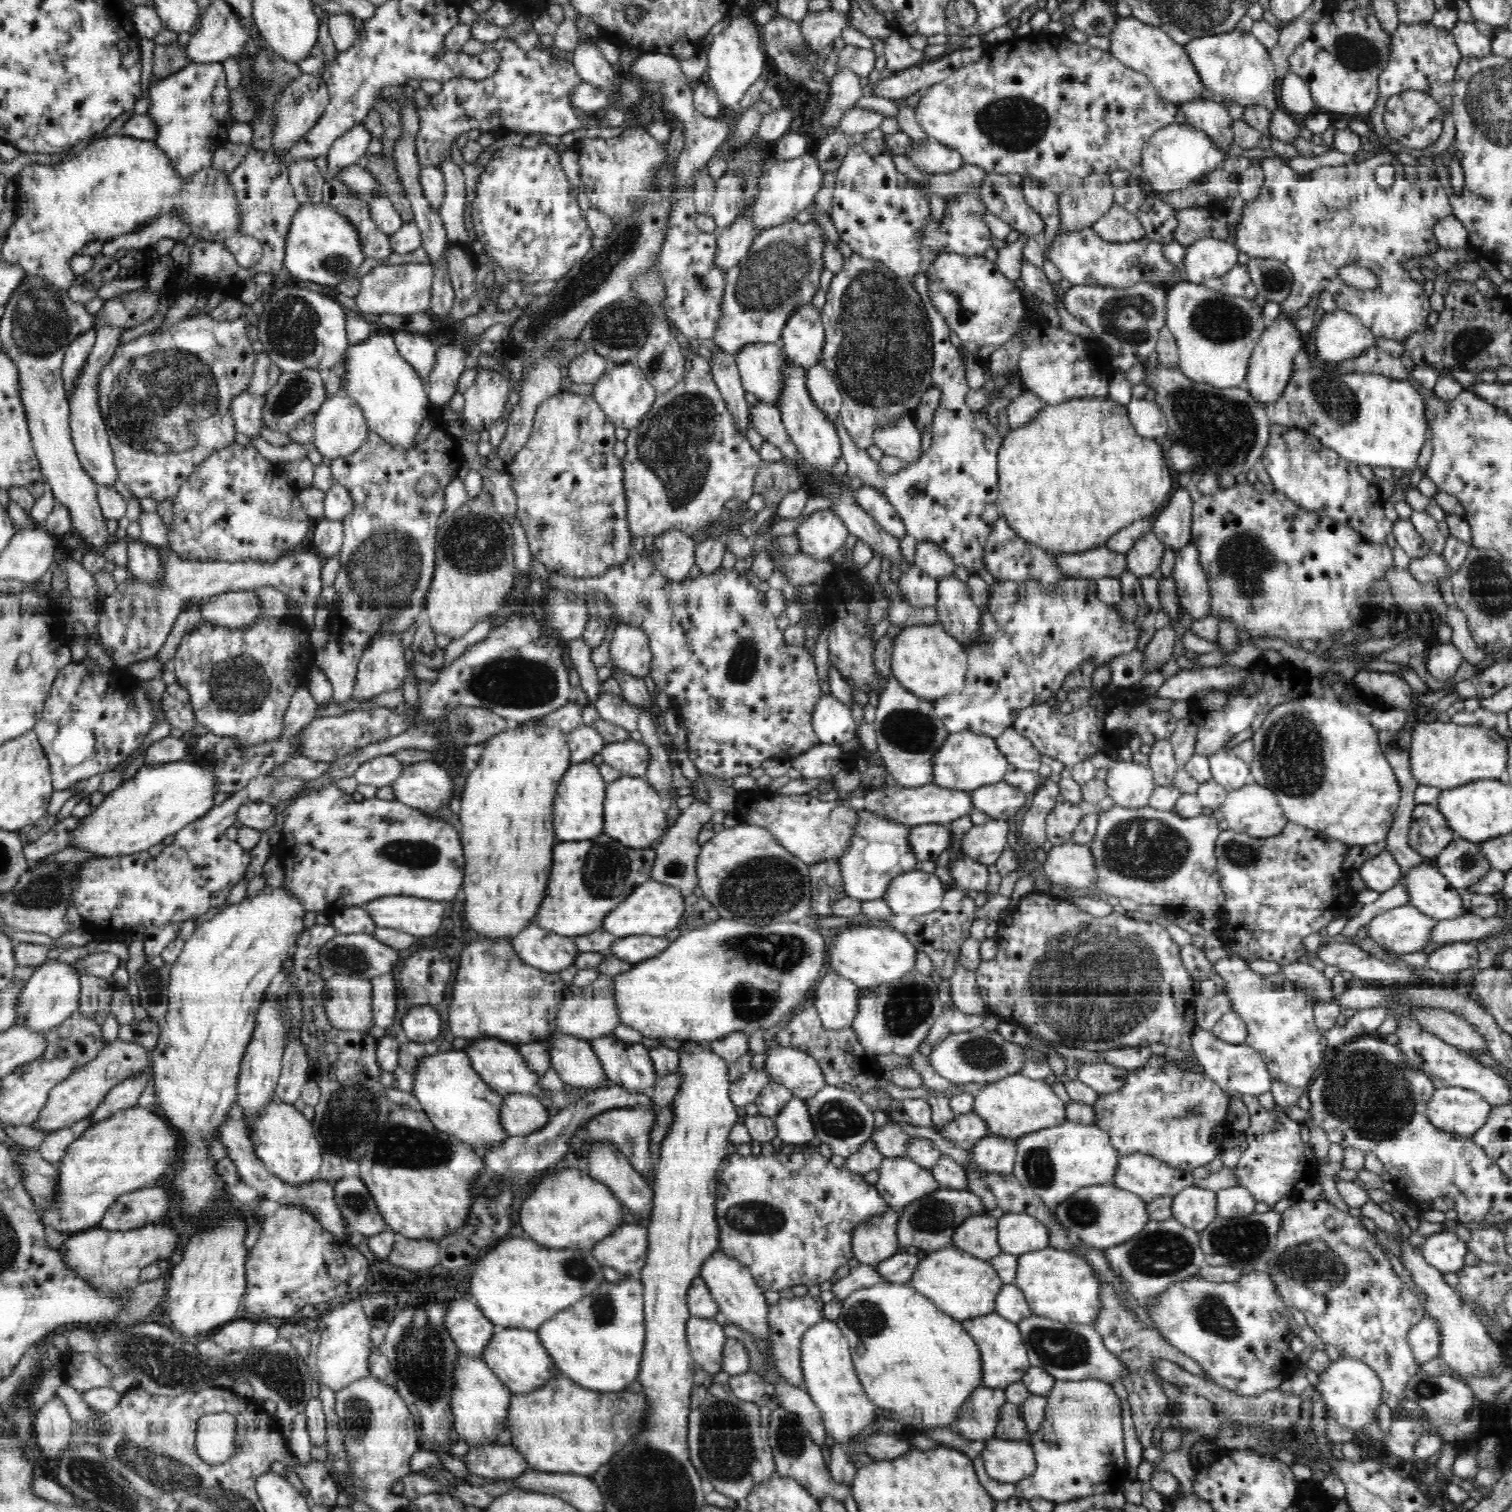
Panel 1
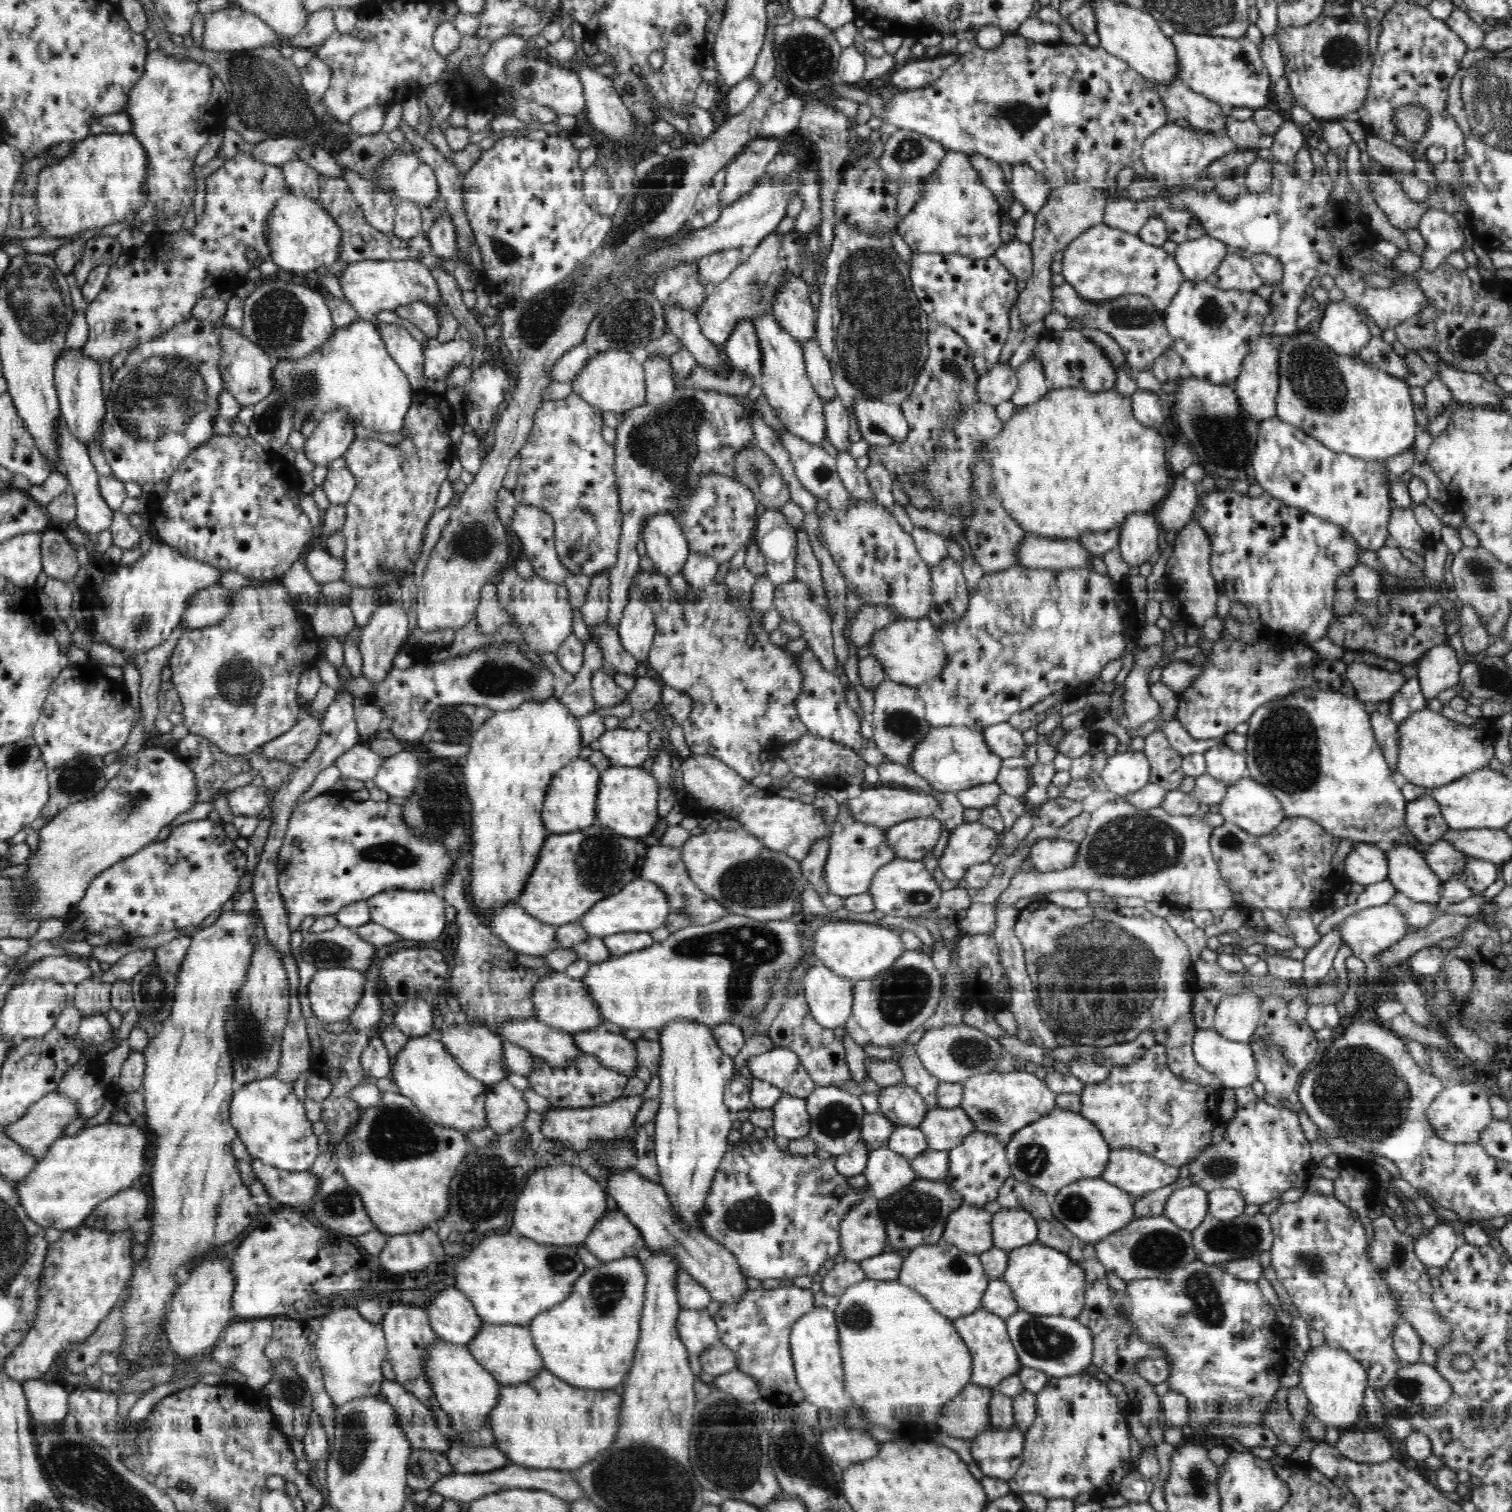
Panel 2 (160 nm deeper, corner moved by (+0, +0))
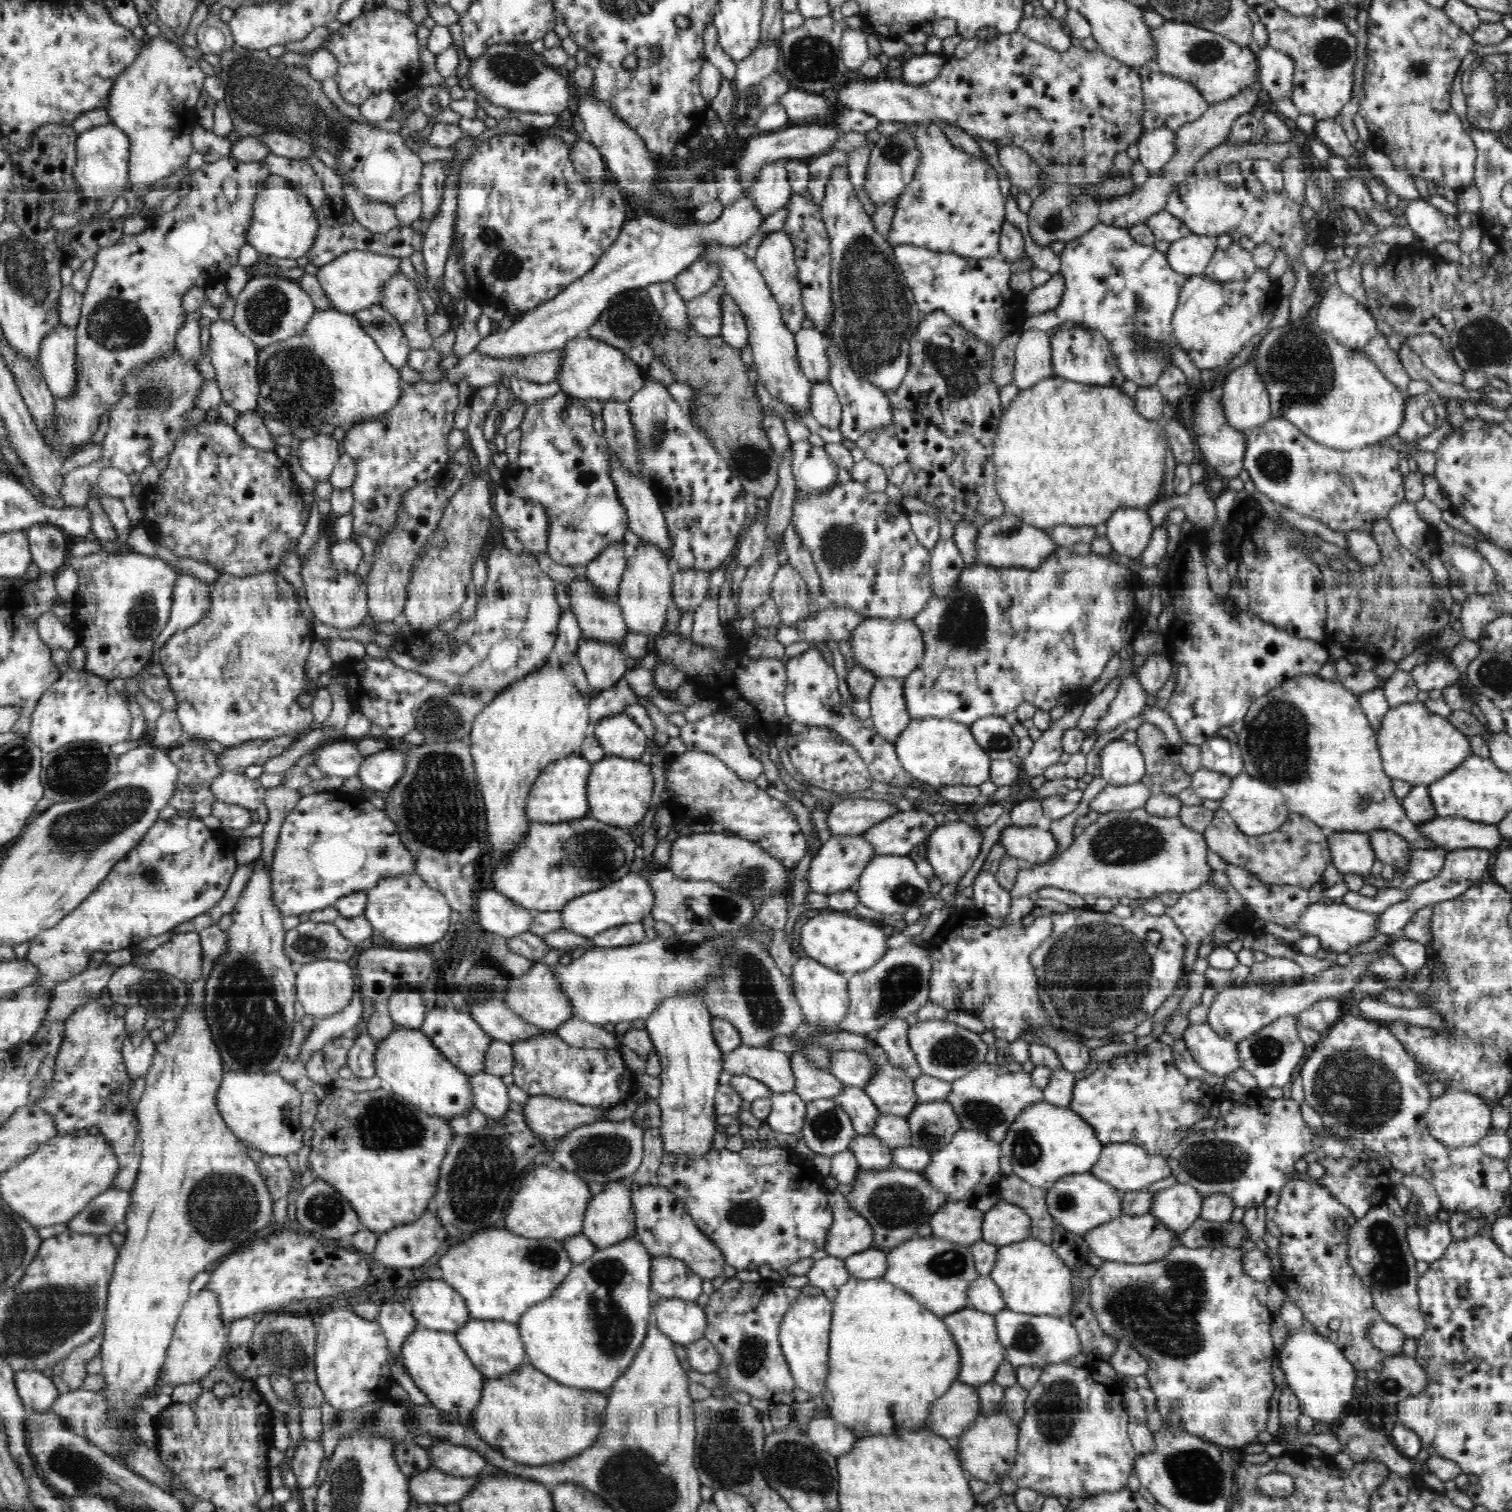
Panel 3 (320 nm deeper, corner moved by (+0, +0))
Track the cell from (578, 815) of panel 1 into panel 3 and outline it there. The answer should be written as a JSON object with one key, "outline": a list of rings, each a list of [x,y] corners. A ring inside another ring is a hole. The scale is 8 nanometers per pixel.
{"outline":[[[570,755],[550,763],[539,774],[536,784],[532,786],[532,796],[527,798],[525,813],[528,820],[541,823],[566,823],[589,814],[587,801],[588,773],[591,762],[581,755]]]}

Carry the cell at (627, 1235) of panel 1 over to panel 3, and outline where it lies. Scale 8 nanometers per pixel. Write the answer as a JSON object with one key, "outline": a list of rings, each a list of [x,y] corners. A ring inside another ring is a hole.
{"outline":[[[624,1178],[610,1182],[600,1194],[594,1194],[586,1207],[583,1218],[583,1234],[596,1245],[597,1249],[619,1243],[621,1240],[637,1234],[636,1213],[632,1207],[632,1178]]]}

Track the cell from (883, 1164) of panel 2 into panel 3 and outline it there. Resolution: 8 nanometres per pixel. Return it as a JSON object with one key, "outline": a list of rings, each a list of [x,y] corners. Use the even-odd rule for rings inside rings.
{"outline":[[[857,1134],[850,1142],[849,1150],[862,1170],[878,1172],[894,1166],[891,1149],[874,1134]]]}

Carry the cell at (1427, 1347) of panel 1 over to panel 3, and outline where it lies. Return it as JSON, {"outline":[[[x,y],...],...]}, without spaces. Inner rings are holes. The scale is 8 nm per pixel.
{"outline":[[[1379,1316],[1367,1328],[1367,1337],[1372,1346],[1382,1351],[1385,1357],[1404,1354],[1402,1344],[1406,1339],[1405,1334],[1395,1324],[1390,1324]]]}

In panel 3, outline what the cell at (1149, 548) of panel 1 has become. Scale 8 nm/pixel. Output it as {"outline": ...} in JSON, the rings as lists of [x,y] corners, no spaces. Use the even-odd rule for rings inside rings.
{"outline":[[[1122,507],[1105,522],[1104,535],[1118,555],[1138,558],[1151,539],[1154,525],[1145,507]]]}

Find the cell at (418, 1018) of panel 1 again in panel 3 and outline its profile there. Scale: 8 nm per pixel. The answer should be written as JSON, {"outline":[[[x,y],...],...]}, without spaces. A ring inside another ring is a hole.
{"outline":[[[402,989],[394,992],[385,1002],[384,1008],[396,1025],[412,1029],[419,1029],[426,1016],[424,1000],[420,997],[418,990]]]}

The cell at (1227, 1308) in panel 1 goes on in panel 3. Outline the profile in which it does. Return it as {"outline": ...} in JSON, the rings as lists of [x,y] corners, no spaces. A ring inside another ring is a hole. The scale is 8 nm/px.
{"outline":[[[1182,1243],[1172,1247],[1160,1262],[1146,1262],[1146,1264],[1127,1264],[1126,1262],[1111,1262],[1104,1260],[1102,1266],[1096,1269],[1088,1281],[1089,1307],[1094,1311],[1096,1320],[1104,1334],[1114,1336],[1114,1340],[1120,1343],[1127,1342],[1135,1348],[1142,1356],[1147,1358],[1149,1369],[1147,1372],[1150,1388],[1156,1395],[1157,1411],[1164,1422],[1170,1423],[1174,1428],[1199,1436],[1211,1443],[1222,1445],[1233,1453],[1239,1448],[1256,1442],[1260,1432],[1266,1430],[1268,1414],[1270,1414],[1270,1400],[1274,1396],[1276,1385],[1271,1377],[1271,1366],[1277,1356],[1274,1347],[1270,1326],[1274,1314],[1266,1307],[1266,1294],[1268,1286],[1264,1281],[1254,1280],[1244,1272],[1244,1256],[1249,1247],[1220,1247],[1220,1248],[1188,1248]]]}

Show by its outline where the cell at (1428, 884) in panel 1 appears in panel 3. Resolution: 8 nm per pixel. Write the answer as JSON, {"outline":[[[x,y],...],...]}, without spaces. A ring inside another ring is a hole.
{"outline":[[[1388,829],[1368,832],[1375,857],[1383,864],[1392,864],[1395,871],[1405,873],[1410,860],[1409,842]]]}

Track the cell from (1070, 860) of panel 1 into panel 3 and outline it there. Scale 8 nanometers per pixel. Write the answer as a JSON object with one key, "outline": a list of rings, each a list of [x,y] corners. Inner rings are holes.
{"outline":[[[1010,824],[1002,830],[999,842],[1006,855],[1014,856],[1027,865],[1049,862],[1057,849],[1055,836],[1036,825],[1018,827]]]}

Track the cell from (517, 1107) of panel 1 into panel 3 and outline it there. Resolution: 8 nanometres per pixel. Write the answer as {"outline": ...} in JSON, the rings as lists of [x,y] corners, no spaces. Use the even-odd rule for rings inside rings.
{"outline":[[[479,1072],[469,1075],[475,1108],[493,1120],[500,1120],[510,1108],[510,1097],[501,1076]]]}

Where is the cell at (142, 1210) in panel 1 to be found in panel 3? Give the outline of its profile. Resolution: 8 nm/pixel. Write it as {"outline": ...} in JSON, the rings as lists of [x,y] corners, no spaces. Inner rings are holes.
{"outline":[[[110,1189],[92,1200],[84,1210],[74,1215],[66,1224],[68,1229],[80,1234],[110,1234],[115,1224],[122,1222],[132,1204],[130,1192]]]}

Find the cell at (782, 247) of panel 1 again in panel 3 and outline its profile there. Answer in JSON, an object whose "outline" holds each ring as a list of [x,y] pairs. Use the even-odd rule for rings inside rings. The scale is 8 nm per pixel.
{"outline":[[[716,281],[705,294],[686,301],[688,322],[705,337],[721,336],[722,299],[726,294],[724,283]]]}

